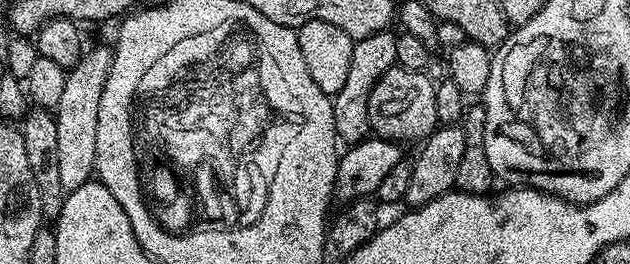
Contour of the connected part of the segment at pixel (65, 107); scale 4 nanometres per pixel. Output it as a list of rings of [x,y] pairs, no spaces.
[[[109,46],[94,47],[83,54],[81,61],[69,68],[64,81],[64,94],[56,108],[56,133],[60,148],[60,185],[63,192],[80,189],[80,185],[91,182],[96,172],[96,121],[100,117],[100,97],[108,73],[112,69],[114,52]]]

